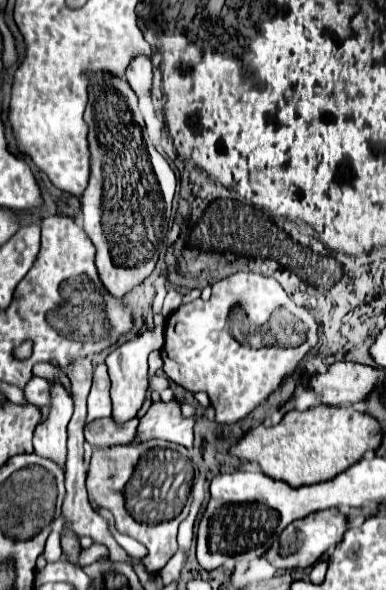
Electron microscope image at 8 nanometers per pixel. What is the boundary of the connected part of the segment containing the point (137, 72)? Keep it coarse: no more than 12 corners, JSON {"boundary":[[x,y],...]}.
{"boundary":[[146,56],[132,58],[126,78],[150,110],[152,64]]}

